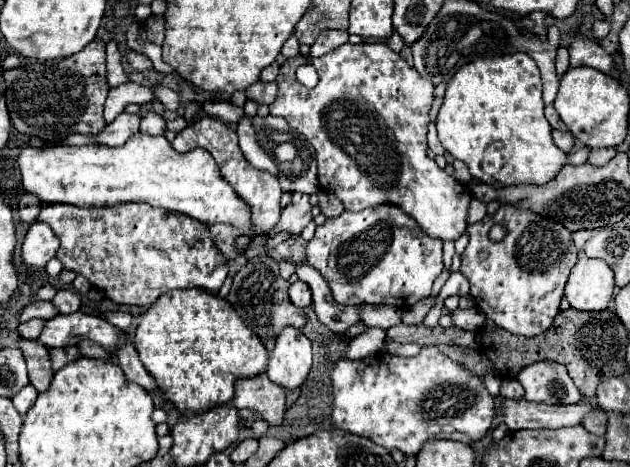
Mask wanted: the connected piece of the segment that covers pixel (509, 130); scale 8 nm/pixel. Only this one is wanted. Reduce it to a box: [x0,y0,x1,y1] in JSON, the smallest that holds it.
[436,53,570,187]

